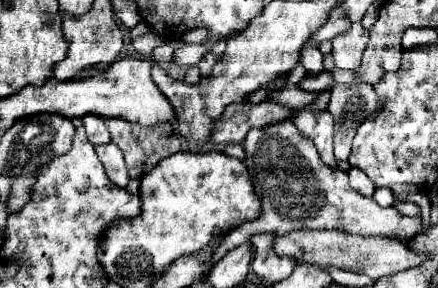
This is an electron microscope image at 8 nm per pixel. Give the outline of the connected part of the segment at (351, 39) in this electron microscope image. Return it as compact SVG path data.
M355 22L351 30L333 38L331 56L335 60L335 66L337 68L359 68L361 54L367 46L367 40L369 40L369 30L365 30L361 22Z

